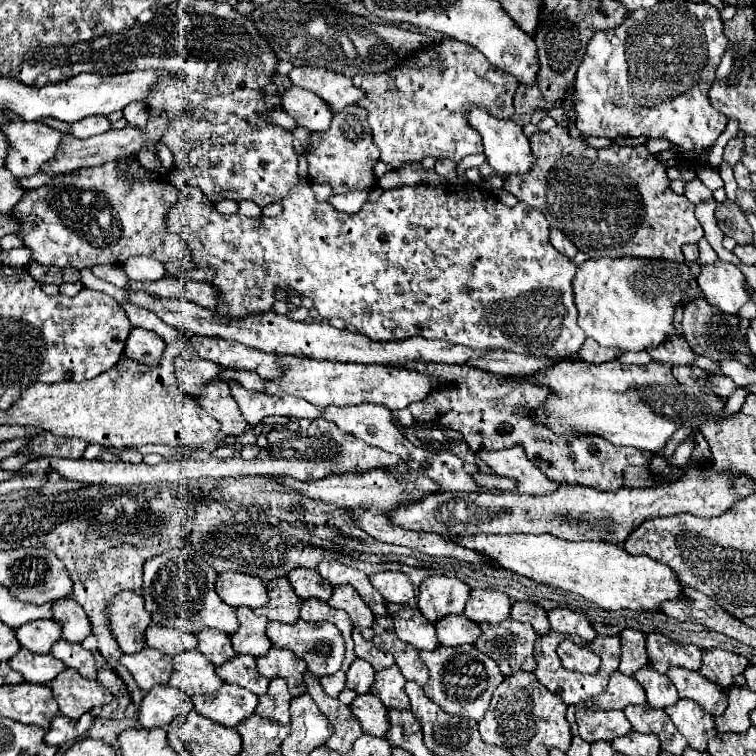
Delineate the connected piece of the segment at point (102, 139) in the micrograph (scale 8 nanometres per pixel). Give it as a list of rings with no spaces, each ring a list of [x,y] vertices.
[[[167,114],[163,116],[157,116],[157,118],[149,118],[147,126],[145,128],[135,128],[135,126],[127,126],[123,130],[107,130],[103,134],[97,134],[93,138],[87,138],[87,140],[77,140],[69,134],[63,134],[61,138],[61,144],[57,148],[57,154],[53,160],[45,162],[41,172],[43,174],[49,174],[49,176],[55,176],[55,174],[65,174],[65,172],[73,172],[77,168],[87,168],[87,166],[103,166],[105,162],[113,162],[115,158],[121,158],[125,154],[133,154],[133,152],[139,152],[147,142],[159,142],[163,132],[169,128],[169,120],[167,120]]]

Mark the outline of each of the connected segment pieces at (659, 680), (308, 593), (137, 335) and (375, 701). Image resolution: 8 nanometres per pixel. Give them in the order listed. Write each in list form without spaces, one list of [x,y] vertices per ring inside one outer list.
[[[649,666],[637,670],[635,672],[635,680],[643,686],[643,690],[647,694],[647,704],[653,706],[653,708],[665,708],[669,704],[675,704],[677,698],[679,698],[677,690],[667,680],[667,676],[655,672]]]
[[[295,568],[293,572],[289,572],[289,582],[295,590],[295,594],[303,600],[307,598],[319,598],[323,602],[329,600],[331,596],[331,590],[333,586],[323,580],[315,570],[309,570],[309,568]]]
[[[133,328],[123,356],[129,356],[131,360],[139,362],[139,364],[147,364],[147,366],[157,366],[161,356],[165,350],[165,342],[161,336],[157,336],[155,332],[149,332],[145,328]]]
[[[373,694],[355,696],[355,700],[349,706],[351,706],[353,714],[359,718],[365,734],[385,736],[385,730],[389,728],[387,708],[381,704],[381,700],[377,696],[373,696]]]

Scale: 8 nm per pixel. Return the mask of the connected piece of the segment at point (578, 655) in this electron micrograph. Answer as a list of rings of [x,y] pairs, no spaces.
[[[563,640],[557,648],[557,654],[561,658],[563,668],[573,672],[594,674],[600,667],[601,660],[595,652],[581,648],[571,640]]]

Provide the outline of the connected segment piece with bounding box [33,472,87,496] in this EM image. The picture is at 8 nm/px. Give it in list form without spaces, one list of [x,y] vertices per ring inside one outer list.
[[[49,472],[47,474],[47,482],[41,488],[33,490],[33,492],[35,494],[43,494],[43,496],[57,496],[61,492],[73,492],[73,490],[79,490],[83,486],[87,486],[87,484],[79,484],[79,482],[73,482],[73,480],[65,480],[57,472]]]

